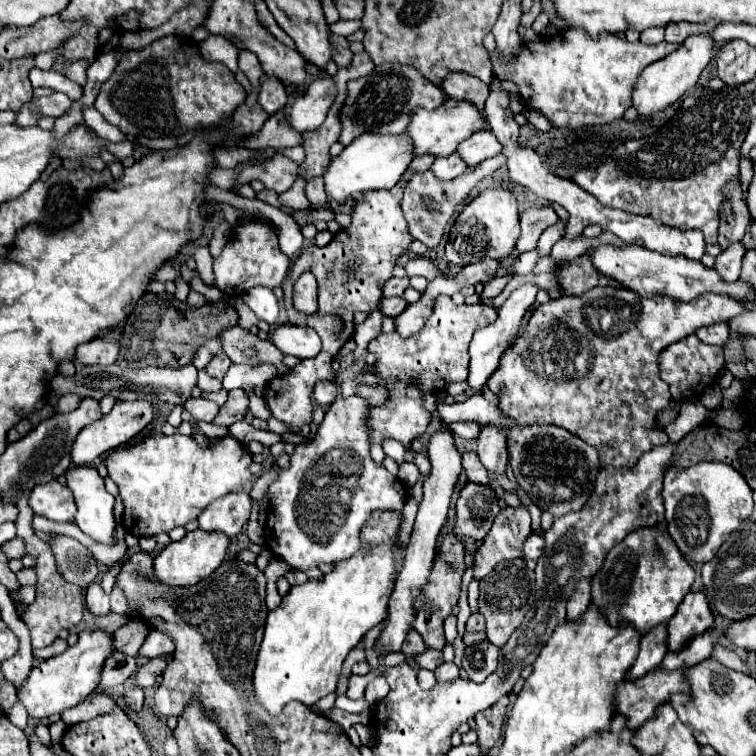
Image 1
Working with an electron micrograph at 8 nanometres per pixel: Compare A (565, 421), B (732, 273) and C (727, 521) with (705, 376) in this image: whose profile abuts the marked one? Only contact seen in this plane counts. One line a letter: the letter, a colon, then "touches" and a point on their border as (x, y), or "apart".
A: touches (658, 364)
B: apart
C: apart

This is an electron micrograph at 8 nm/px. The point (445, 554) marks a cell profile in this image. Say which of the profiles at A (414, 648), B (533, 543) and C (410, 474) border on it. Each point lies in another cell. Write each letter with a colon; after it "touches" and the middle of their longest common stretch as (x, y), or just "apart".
A: touches (421, 637)
B: apart
C: apart

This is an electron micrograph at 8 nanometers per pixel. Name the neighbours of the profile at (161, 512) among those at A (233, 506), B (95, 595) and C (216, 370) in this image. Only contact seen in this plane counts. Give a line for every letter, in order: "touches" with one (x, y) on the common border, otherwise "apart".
A: touches (219, 497)
B: apart
C: apart

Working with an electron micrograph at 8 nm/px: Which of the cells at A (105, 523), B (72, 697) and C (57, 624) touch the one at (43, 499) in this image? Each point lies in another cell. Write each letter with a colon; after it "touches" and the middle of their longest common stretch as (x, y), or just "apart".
A: touches (74, 500)
B: apart
C: touches (29, 504)

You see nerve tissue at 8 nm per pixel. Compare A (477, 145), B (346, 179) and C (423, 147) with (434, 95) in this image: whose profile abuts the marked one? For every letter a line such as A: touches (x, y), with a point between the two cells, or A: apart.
A: apart
B: touches (373, 132)
C: touches (423, 109)

